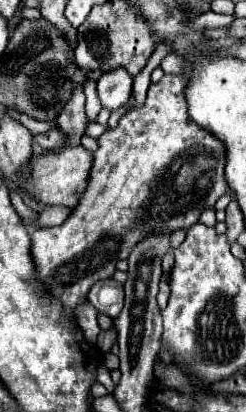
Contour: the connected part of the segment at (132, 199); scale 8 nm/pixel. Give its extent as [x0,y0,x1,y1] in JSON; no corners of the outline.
[32,75,228,315]

